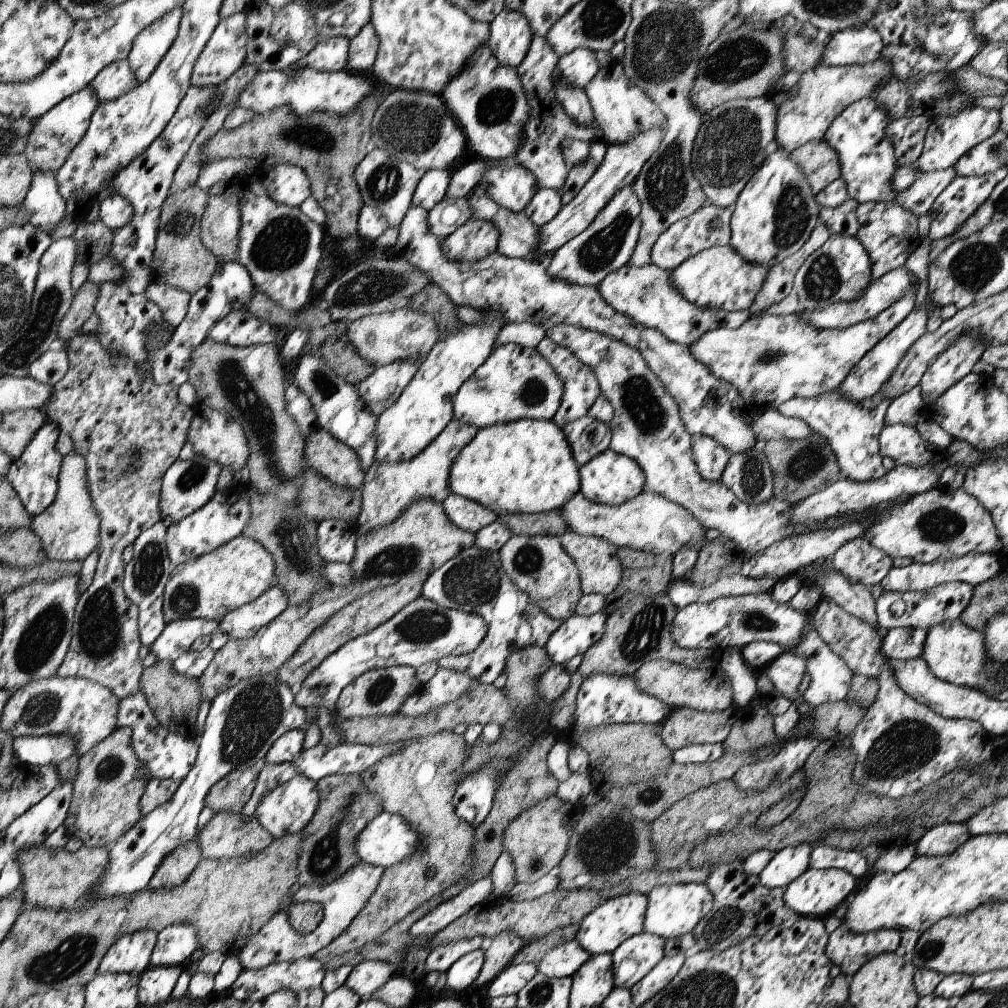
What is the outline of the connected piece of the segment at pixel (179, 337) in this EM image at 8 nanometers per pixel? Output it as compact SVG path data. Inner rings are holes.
M236 260L219 264L210 282L190 298L186 316L175 328L170 342L148 353L148 362L152 364L151 373L154 382L174 384L180 387L188 381L190 356L202 344L202 341L208 339L210 329L233 310L245 309L258 291L253 283L252 275L245 266L242 266L242 263Z

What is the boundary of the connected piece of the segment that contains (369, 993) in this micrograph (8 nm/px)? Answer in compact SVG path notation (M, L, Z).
M382 960L362 961L360 965L353 966L345 985L362 1000L372 999L378 988L382 988L397 972L397 967Z

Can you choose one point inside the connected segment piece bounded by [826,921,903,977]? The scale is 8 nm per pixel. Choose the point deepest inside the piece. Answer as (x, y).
(850, 951)

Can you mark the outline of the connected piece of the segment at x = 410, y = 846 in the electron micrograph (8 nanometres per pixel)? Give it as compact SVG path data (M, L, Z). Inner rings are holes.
M383 811L358 834L354 844L362 862L390 868L410 858L420 838L402 816Z

